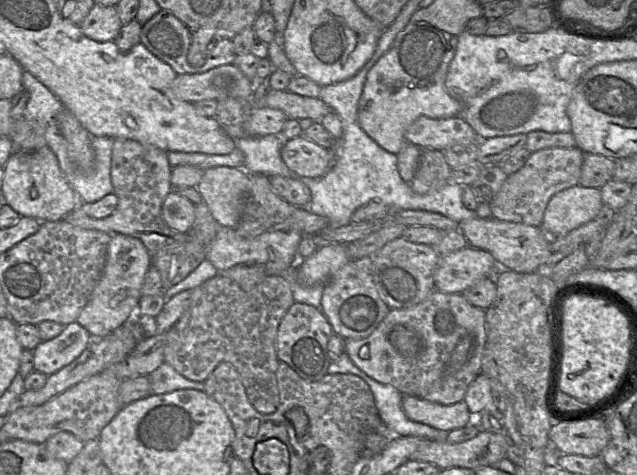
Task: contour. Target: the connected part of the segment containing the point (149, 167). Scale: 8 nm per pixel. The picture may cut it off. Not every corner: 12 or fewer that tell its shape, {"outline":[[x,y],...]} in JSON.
{"outline":[[114,139],[116,210],[80,208],[75,227],[139,239],[152,254],[185,241],[162,218],[172,191],[167,152]]}

